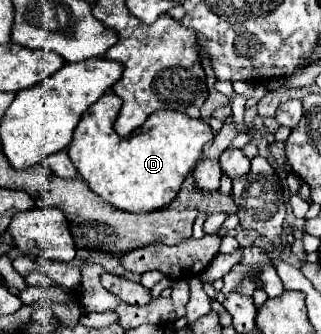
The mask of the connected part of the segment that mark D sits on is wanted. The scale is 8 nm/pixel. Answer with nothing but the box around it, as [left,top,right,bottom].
[68,93,212,213]

